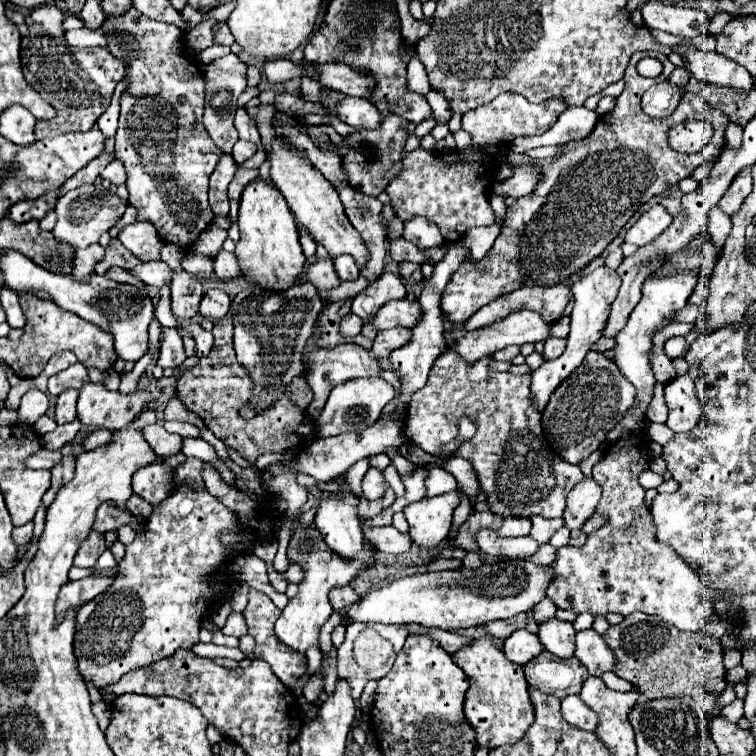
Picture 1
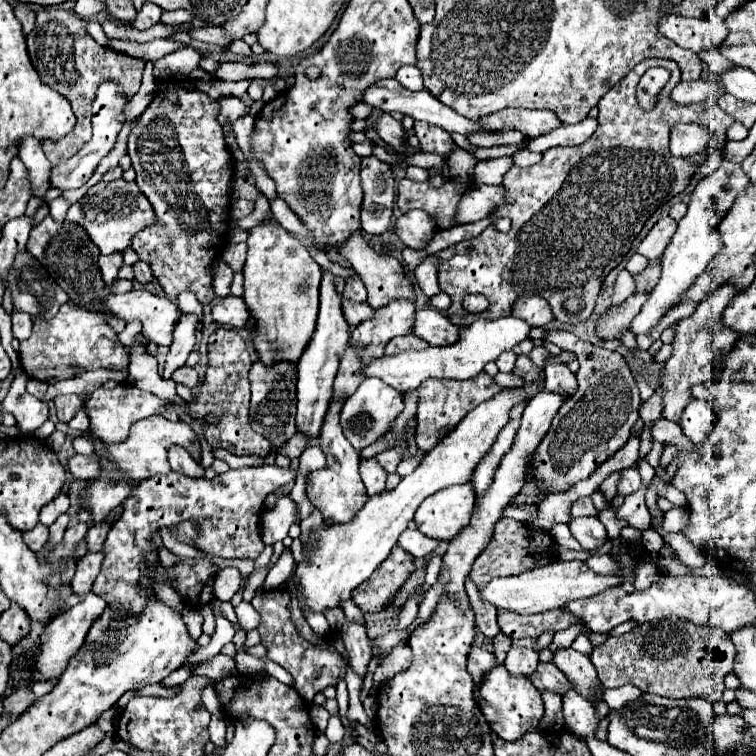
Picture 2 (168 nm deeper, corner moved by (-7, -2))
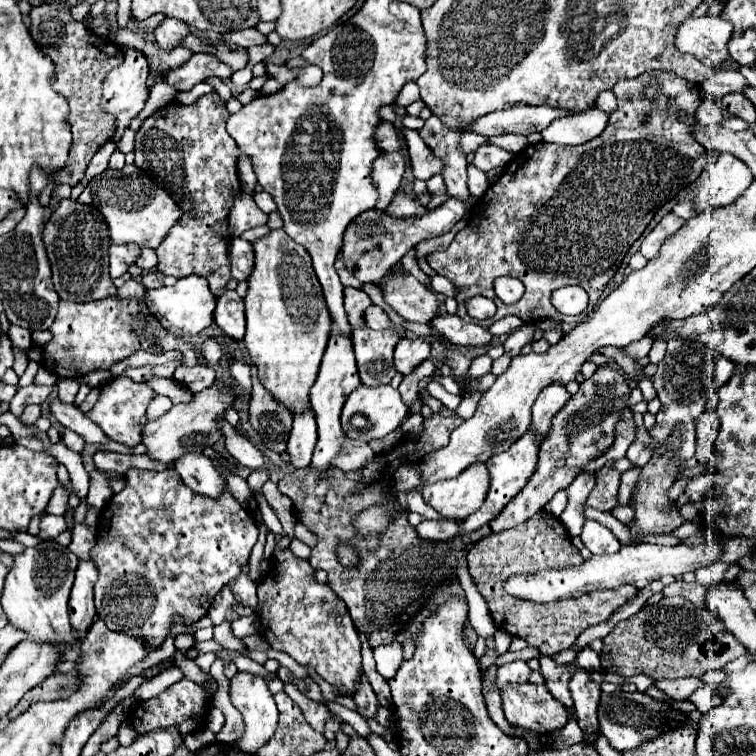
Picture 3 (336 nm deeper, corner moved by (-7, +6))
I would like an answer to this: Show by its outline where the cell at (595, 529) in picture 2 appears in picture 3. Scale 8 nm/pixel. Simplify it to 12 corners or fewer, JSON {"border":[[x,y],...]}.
{"border":[[585,521],[581,541],[593,555],[619,551],[617,537]]}

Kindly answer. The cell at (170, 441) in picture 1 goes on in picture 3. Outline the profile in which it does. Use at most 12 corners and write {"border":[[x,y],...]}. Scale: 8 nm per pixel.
{"border":[[203,453],[183,455],[175,471],[191,491],[219,499],[223,471]]}

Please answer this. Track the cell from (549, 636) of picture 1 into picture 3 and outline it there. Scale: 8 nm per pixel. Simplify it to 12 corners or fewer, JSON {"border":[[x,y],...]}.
{"border":[[577,669],[569,683],[579,727],[599,737],[599,683]]}

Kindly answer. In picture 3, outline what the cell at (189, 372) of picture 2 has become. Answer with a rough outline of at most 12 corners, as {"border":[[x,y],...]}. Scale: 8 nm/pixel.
{"border":[[181,365],[173,379],[199,393],[213,385],[207,365]]}

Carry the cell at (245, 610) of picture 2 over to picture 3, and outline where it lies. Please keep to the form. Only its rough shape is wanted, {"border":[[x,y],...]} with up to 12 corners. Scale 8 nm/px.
{"border":[[249,563],[229,583],[233,597],[245,607],[257,607],[257,583]]}

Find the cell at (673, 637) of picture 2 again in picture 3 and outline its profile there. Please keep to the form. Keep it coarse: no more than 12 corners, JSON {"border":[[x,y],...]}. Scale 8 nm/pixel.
{"border":[[663,597],[603,639],[603,671],[701,677],[745,655],[709,609]]}

